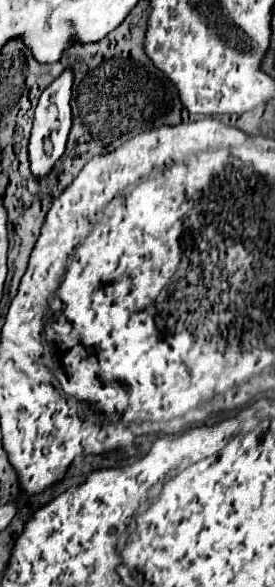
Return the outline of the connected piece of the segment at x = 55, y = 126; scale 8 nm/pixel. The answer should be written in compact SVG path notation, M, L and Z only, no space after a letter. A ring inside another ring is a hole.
M67 69L57 77L39 97L39 105L35 109L35 123L29 139L29 161L31 161L31 173L37 181L47 179L49 173L53 171L55 163L61 159L65 153L69 129L71 129L71 85L73 85L73 73Z

